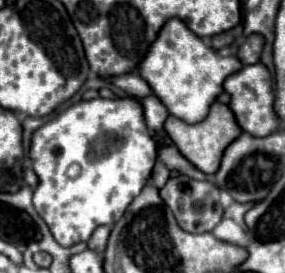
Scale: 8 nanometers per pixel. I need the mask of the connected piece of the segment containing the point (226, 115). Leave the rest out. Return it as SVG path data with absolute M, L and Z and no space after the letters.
M218 101L210 107L210 113L208 113L208 117L204 121L190 125L190 123L186 123L186 121L170 115L166 119L164 129L168 131L168 135L172 137L174 145L180 149L180 153L190 163L194 163L200 171L204 171L206 175L214 175L214 171L218 171L218 163L222 159L222 151L242 133L242 129L238 127L238 123L236 123L234 113L230 111L230 107L224 105L224 103L218 103Z

